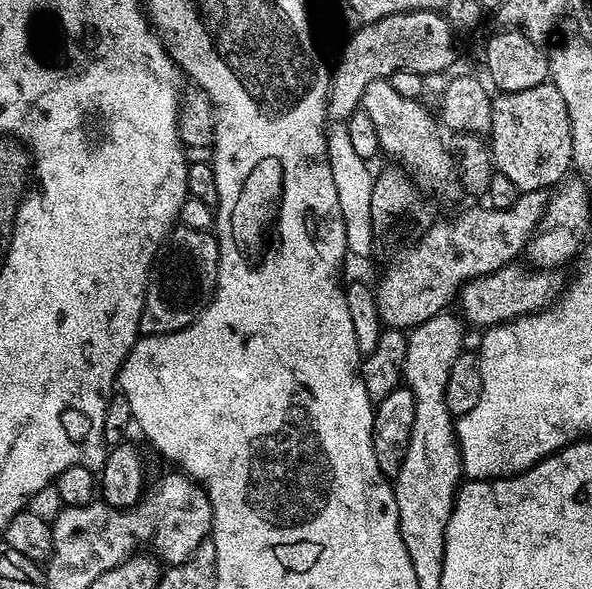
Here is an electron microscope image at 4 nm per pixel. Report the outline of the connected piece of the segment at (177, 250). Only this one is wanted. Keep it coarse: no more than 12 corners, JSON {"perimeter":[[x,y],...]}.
{"perimeter":[[173,227],[144,301],[148,334],[181,332],[212,303],[220,241]]}

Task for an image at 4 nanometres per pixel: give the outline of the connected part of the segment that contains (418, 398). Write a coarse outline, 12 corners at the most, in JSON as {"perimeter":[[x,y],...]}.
{"perimeter":[[440,313],[411,329],[404,376],[424,412],[454,420],[446,406],[463,323]]}

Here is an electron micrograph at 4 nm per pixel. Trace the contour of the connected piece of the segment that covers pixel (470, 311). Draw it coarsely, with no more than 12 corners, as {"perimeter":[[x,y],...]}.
{"perimeter":[[518,264],[468,281],[461,315],[489,328],[555,301],[559,271]]}

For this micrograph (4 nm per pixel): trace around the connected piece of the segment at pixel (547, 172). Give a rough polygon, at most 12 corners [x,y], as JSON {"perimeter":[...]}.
{"perimeter":[[545,82],[492,96],[495,171],[520,192],[573,167],[566,102]]}

